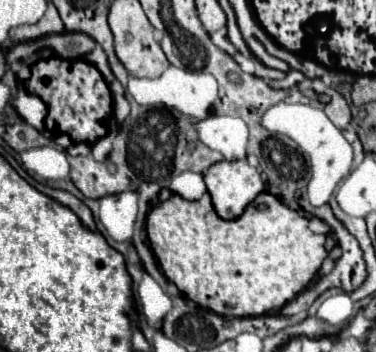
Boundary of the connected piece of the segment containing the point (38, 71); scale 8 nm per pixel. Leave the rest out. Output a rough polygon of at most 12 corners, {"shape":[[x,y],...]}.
{"shape":[[48,58],[26,92],[46,130],[92,144],[108,134],[112,96],[84,60]]}

